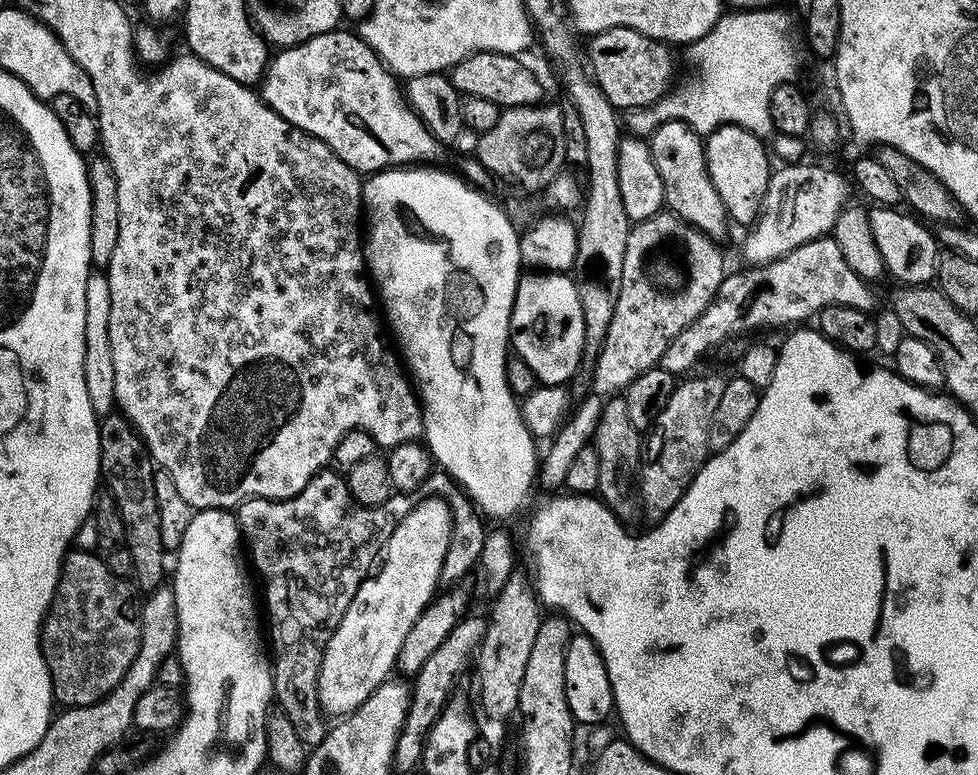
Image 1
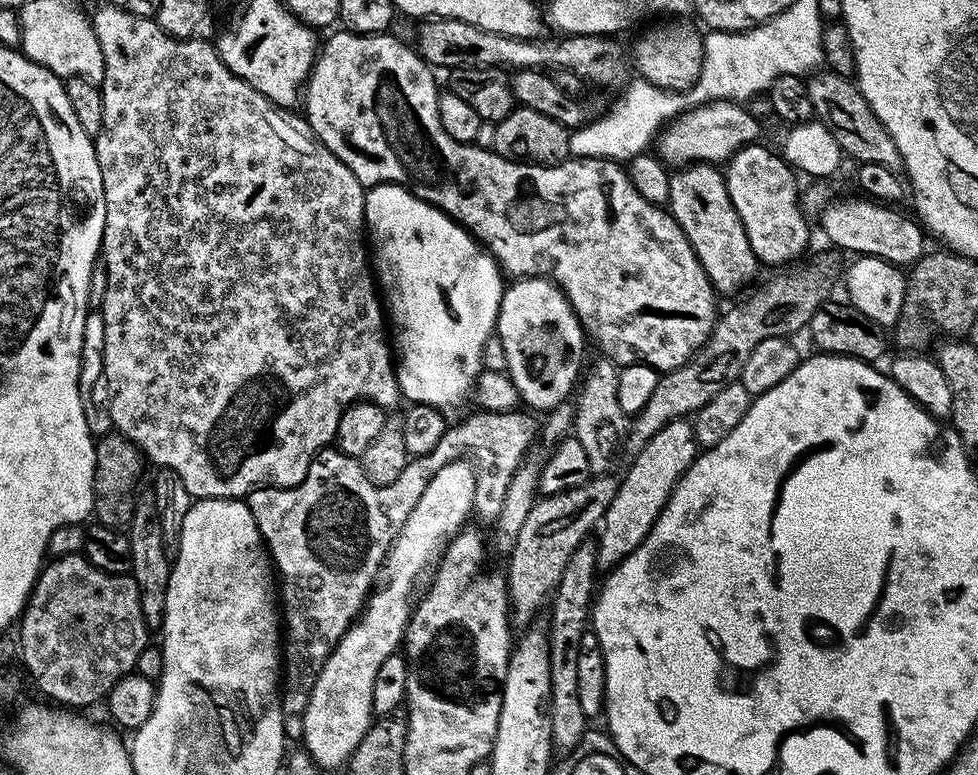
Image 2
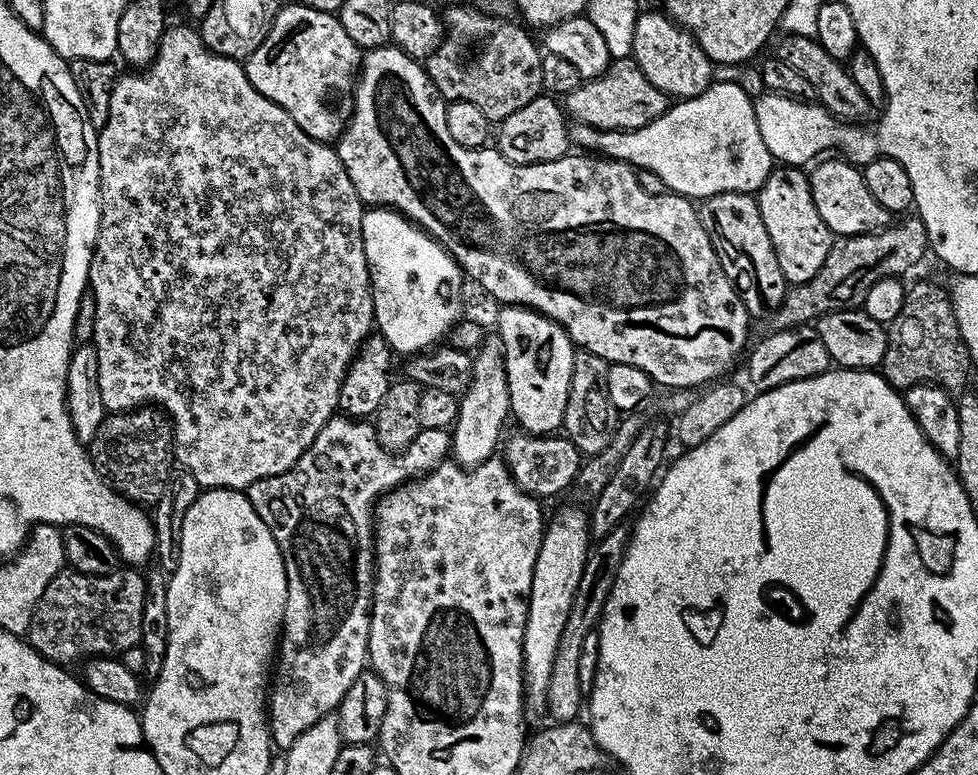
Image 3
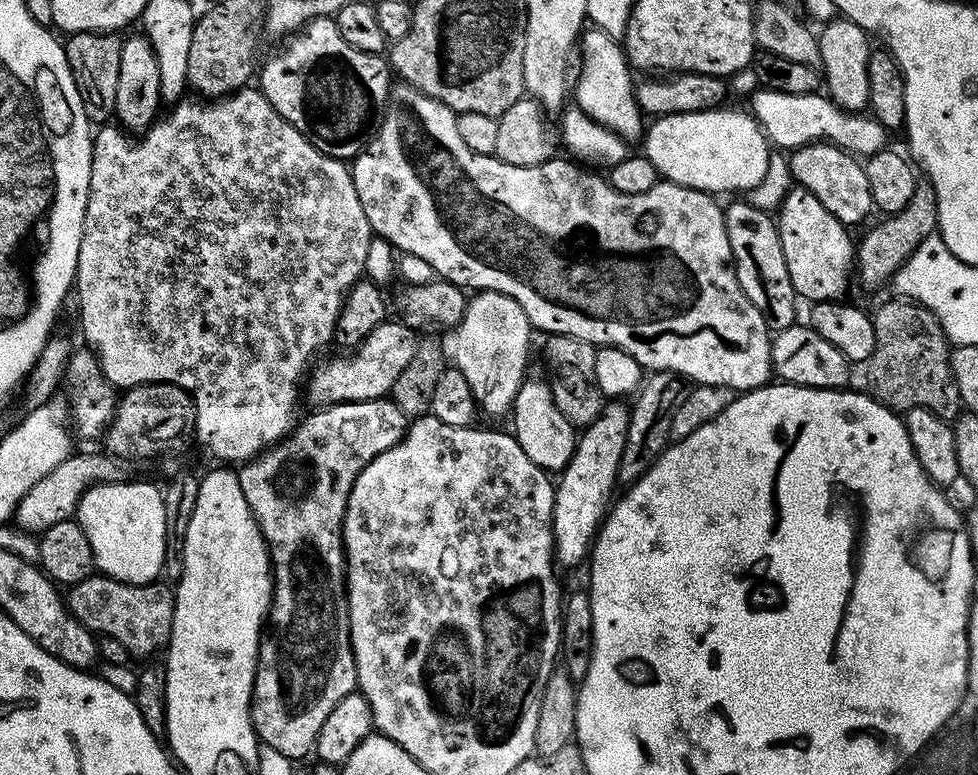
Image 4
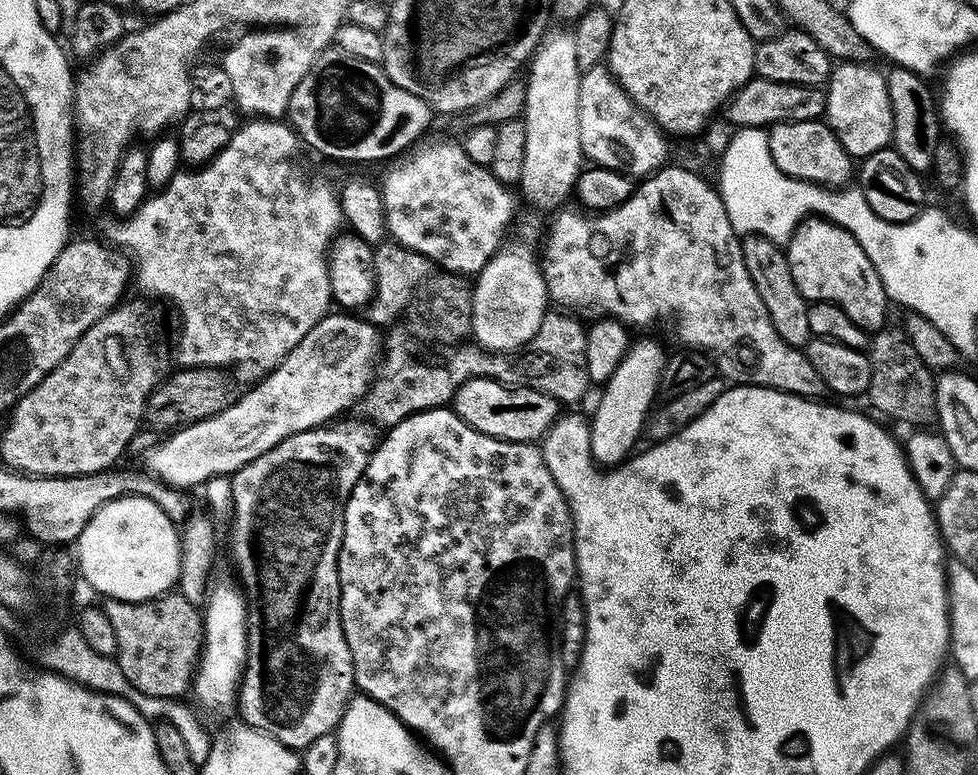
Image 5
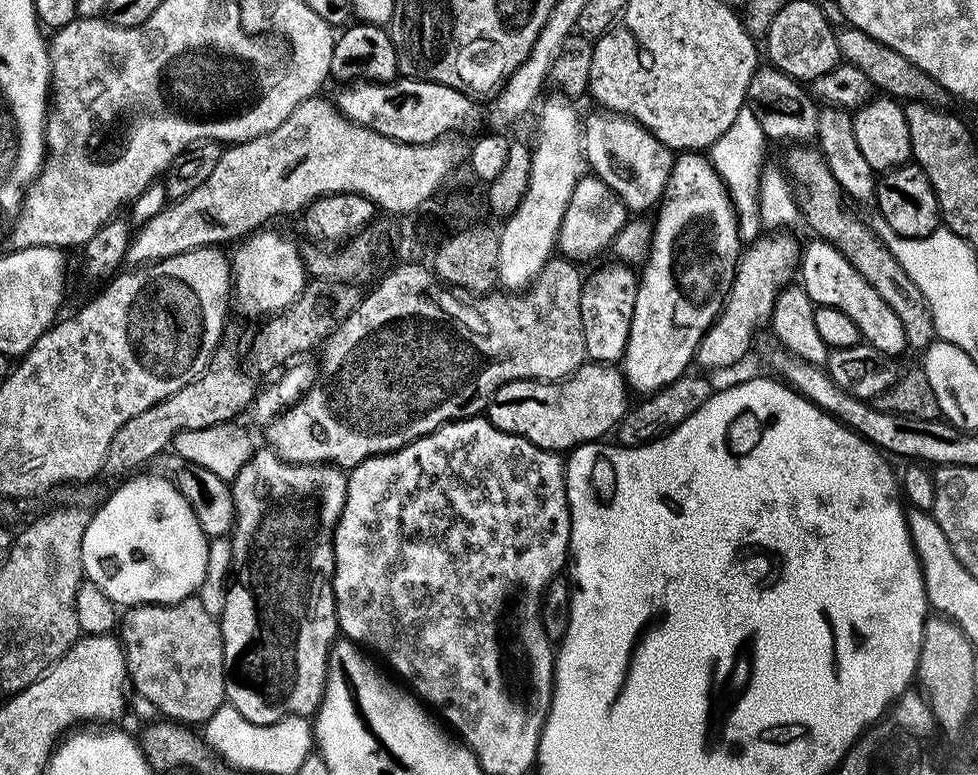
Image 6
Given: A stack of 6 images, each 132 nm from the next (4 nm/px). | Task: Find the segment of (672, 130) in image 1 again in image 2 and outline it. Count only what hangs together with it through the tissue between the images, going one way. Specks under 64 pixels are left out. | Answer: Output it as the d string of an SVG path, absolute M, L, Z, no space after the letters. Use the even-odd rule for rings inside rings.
M690 163L673 171L667 207L694 246L717 293L736 292L755 278L756 255L750 250L750 238L746 238L742 218L738 218L738 210L730 202L725 173L715 163Z

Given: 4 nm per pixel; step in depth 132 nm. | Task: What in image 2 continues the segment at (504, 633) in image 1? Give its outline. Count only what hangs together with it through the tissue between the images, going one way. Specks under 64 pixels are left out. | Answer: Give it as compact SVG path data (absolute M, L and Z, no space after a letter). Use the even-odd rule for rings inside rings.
M596 474L582 482L582 486L537 499L507 553L508 603L515 623L517 620L523 626L531 625L536 611L549 603L562 578L562 570L566 570L566 562L570 562L570 554L578 550L583 540L589 539L591 532L588 531L591 528L593 531L603 520L619 485L615 475Z

